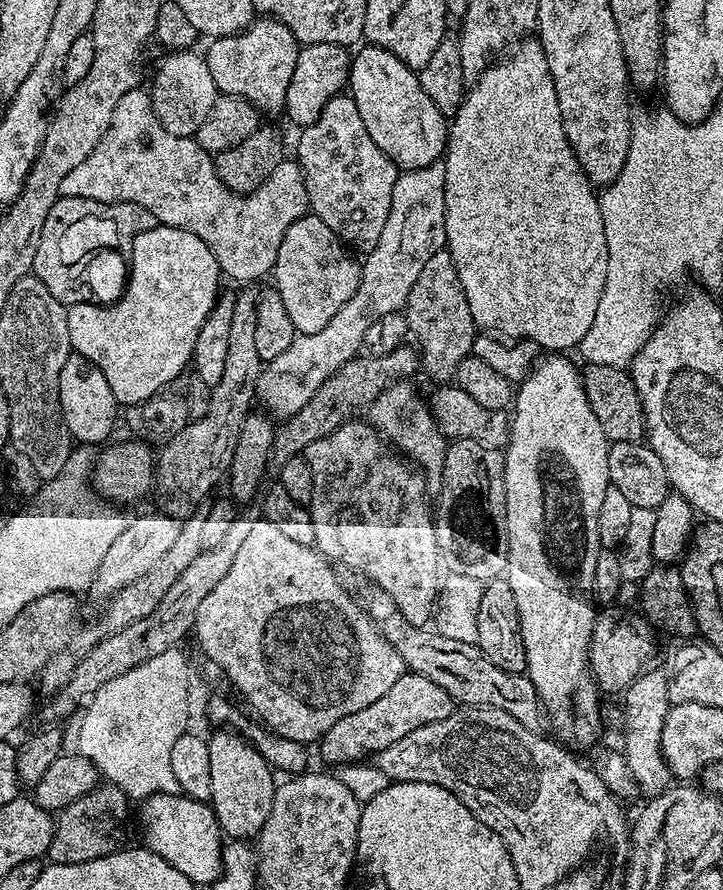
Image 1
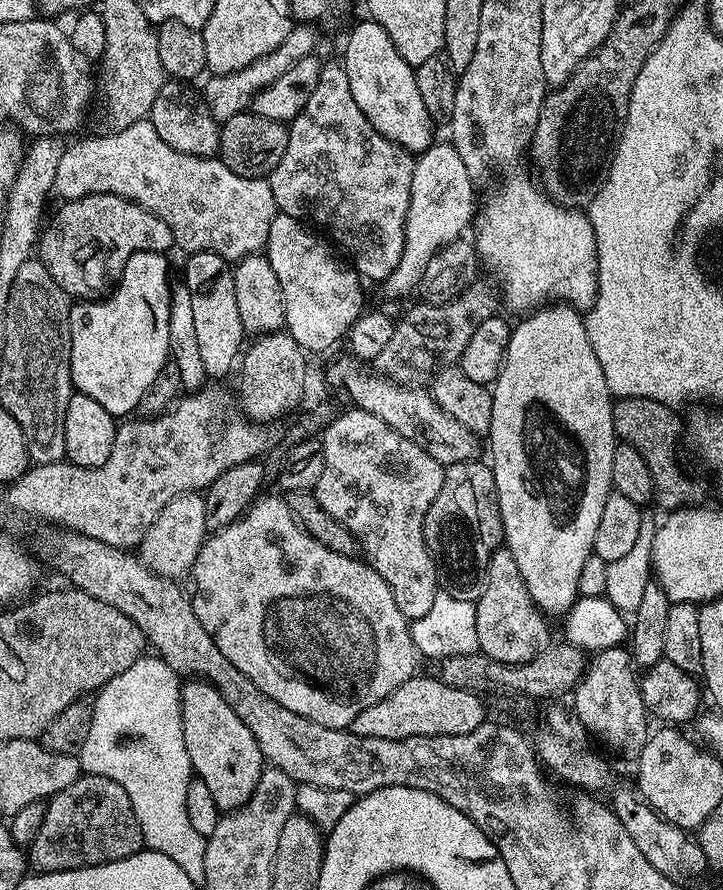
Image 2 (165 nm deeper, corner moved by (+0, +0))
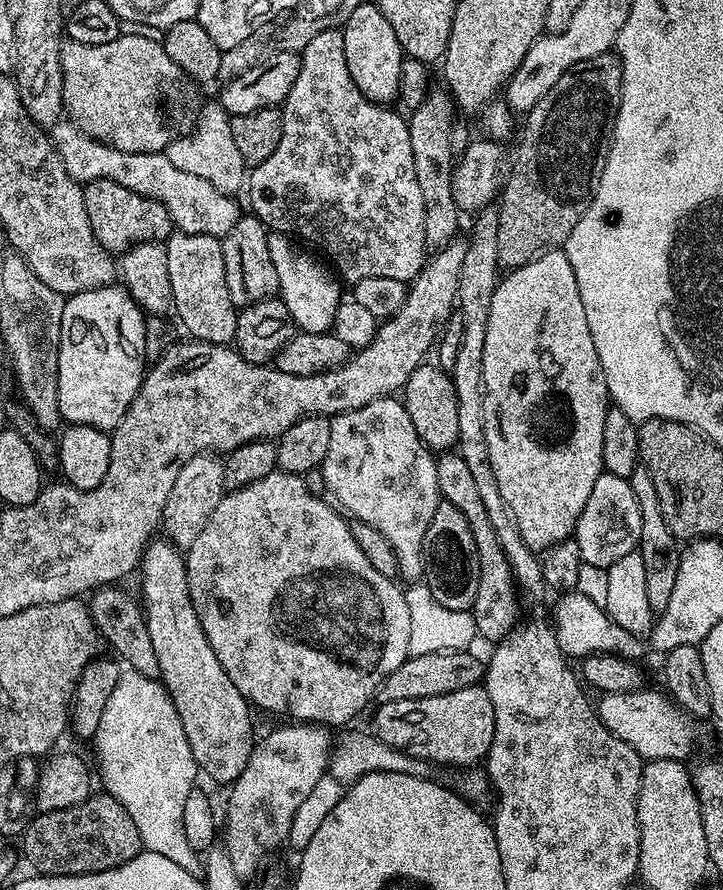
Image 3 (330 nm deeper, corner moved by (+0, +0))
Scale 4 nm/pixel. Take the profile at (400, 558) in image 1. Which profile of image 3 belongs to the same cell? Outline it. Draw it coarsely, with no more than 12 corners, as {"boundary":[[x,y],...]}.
{"boundary":[[403,399],[330,419],[331,499],[424,574],[442,502]]}

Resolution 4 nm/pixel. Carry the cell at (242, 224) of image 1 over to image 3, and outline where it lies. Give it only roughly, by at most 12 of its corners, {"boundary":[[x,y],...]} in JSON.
{"boundary":[[51,125],[70,178],[113,180],[166,206],[181,232],[222,238],[236,196],[164,152],[123,152]]}

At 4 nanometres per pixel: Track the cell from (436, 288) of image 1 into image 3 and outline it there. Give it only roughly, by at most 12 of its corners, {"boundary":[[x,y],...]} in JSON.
{"boundary":[[429,91],[407,117],[414,178],[422,189],[424,242],[457,239],[454,105]]}

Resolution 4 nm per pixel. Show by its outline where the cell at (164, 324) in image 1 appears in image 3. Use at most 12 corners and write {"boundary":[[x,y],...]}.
{"boundary":[[123,286],[65,299],[58,410],[111,433],[146,371]]}

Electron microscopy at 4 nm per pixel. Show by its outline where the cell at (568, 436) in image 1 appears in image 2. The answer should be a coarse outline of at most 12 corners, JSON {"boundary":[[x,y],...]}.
{"boundary":[[584,316],[512,328],[486,433],[503,543],[567,613],[614,491]]}

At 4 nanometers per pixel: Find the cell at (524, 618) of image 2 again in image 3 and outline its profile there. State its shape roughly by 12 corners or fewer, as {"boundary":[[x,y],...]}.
{"boundary":[[459,451],[437,459],[438,486],[478,546],[477,633],[512,635],[521,597]]}

